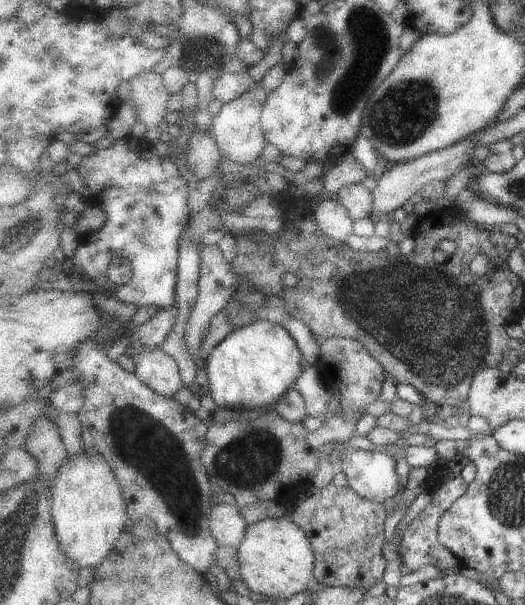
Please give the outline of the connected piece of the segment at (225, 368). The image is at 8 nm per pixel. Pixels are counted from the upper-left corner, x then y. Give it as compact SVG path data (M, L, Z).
M264 317L256 319L246 327L236 328L208 357L211 398L217 406L237 413L275 406L304 373L302 360L301 347L284 326Z

